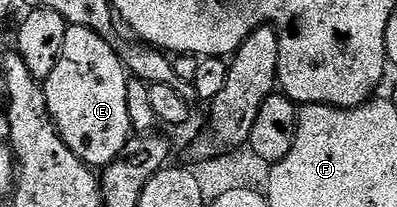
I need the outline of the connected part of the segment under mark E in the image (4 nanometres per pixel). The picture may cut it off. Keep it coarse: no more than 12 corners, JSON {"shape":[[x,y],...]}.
{"shape":[[70,26],[42,81],[60,138],[93,170],[133,135],[127,69]]}

